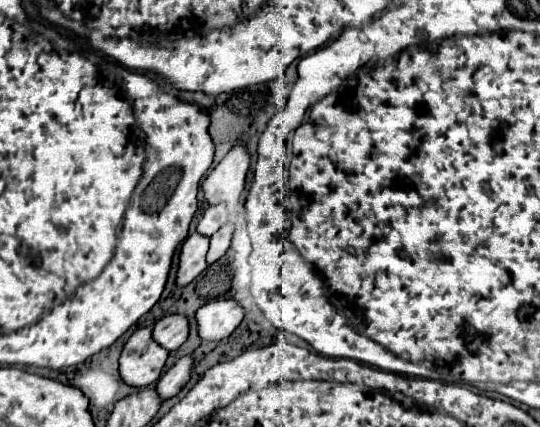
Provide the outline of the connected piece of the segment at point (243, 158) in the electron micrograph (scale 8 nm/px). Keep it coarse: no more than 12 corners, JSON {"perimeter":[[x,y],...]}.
{"perimeter":[[232,147],[202,183],[210,205],[238,201],[250,169]]}

